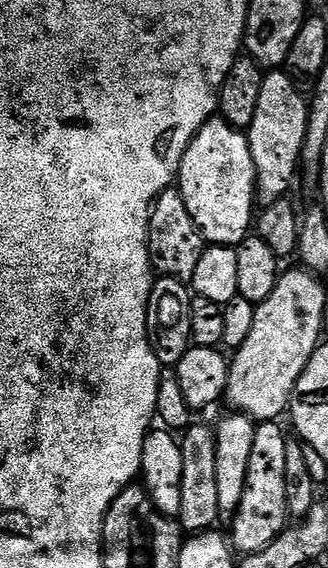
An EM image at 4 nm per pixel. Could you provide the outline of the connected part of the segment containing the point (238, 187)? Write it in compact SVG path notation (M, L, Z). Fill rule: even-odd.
M221 117L209 119L184 153L176 190L184 197L184 205L188 205L188 213L192 213L192 221L196 221L207 244L234 247L243 243L256 219L258 193L249 138Z

